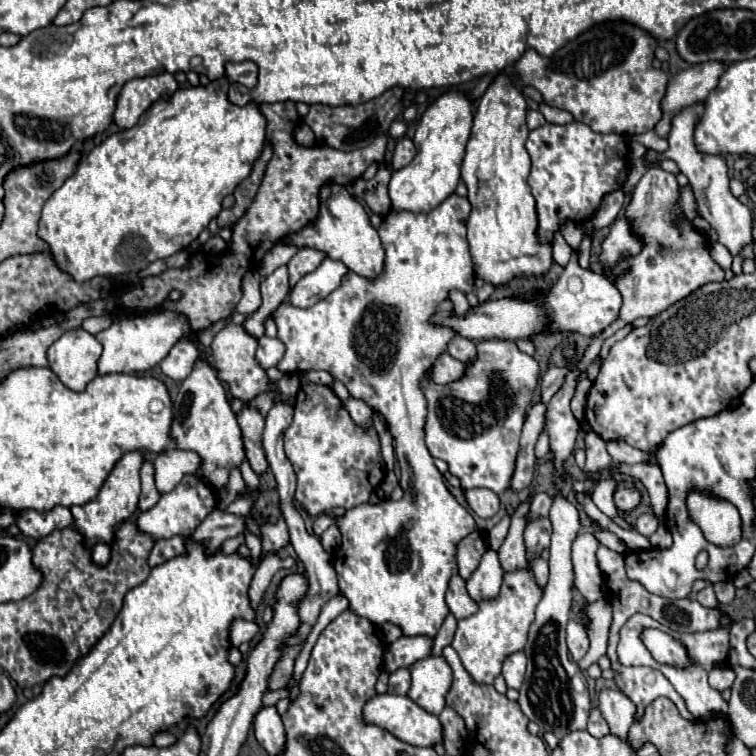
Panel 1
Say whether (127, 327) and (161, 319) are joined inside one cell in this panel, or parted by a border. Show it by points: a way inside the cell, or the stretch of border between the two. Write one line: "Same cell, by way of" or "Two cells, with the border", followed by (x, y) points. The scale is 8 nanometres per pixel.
Same cell, by way of (140, 334), (158, 323)

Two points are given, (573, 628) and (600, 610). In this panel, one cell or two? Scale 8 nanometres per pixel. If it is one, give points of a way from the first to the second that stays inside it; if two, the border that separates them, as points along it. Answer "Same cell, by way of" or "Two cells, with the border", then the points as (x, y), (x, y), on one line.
Two cells, with the border (577, 663), (582, 658), (584, 658), (586, 652), (589, 650), (589, 638), (587, 635), (586, 626)

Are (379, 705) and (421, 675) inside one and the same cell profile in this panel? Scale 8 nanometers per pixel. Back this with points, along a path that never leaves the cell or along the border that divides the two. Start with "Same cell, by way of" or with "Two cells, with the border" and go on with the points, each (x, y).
Two cells, with the border (407, 695), (408, 698), (410, 698), (412, 702), (418, 704), (420, 708), (423, 708), (424, 710), (426, 710), (426, 712), (438, 716)

